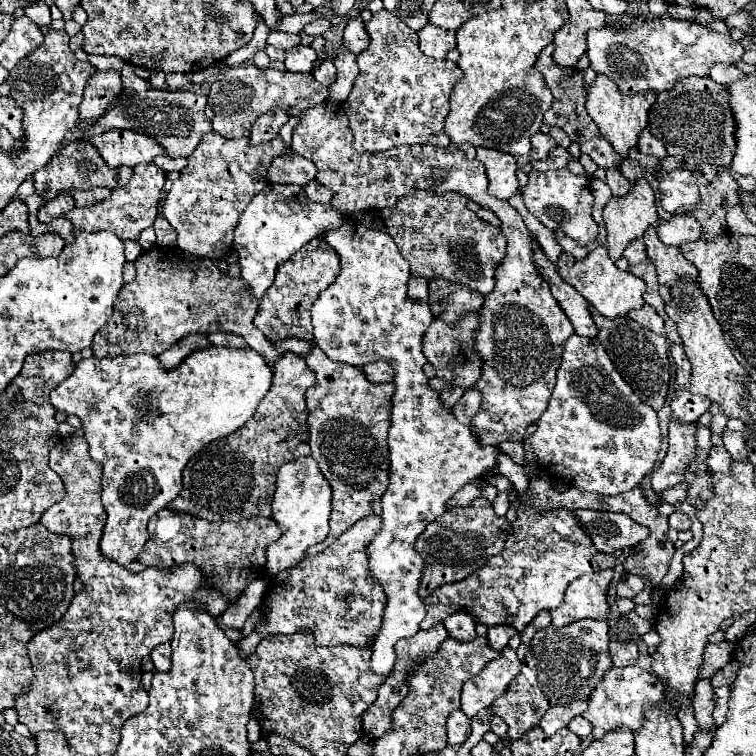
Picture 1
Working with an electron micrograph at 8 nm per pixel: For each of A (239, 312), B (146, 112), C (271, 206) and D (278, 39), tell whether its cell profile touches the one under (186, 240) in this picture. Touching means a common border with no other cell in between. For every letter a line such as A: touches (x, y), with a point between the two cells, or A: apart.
A: touches (196, 255)
B: touches (199, 142)
C: touches (243, 211)
D: apart

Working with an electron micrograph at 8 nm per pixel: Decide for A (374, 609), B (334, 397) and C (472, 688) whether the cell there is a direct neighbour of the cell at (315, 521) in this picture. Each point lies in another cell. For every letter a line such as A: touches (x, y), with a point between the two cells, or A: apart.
A: touches (289, 568)
B: touches (325, 479)
C: apart

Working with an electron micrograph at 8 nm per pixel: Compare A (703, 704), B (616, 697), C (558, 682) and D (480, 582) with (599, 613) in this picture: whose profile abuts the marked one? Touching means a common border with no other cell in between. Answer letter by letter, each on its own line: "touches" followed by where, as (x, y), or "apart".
A: apart
B: apart
C: touches (577, 620)
D: touches (576, 579)

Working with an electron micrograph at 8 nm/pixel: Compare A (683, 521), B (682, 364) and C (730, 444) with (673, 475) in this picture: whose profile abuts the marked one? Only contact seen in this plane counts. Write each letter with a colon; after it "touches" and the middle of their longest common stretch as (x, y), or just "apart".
A: apart
B: touches (683, 421)
C: apart

